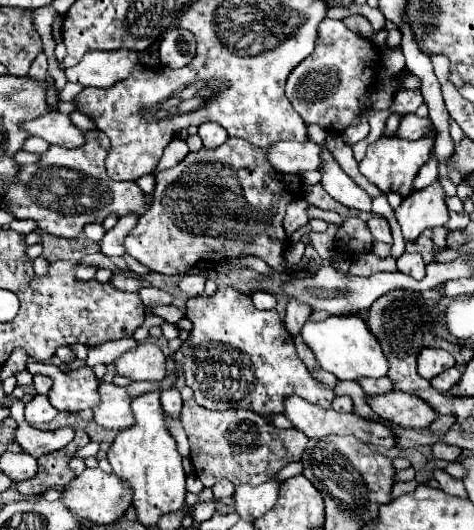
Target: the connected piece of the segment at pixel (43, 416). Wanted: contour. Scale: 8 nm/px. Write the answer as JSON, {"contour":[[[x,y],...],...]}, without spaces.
{"contour":[[[35,395],[27,405],[25,405],[25,421],[29,425],[39,425],[47,423],[57,415],[53,405],[49,403],[47,395]]]}

